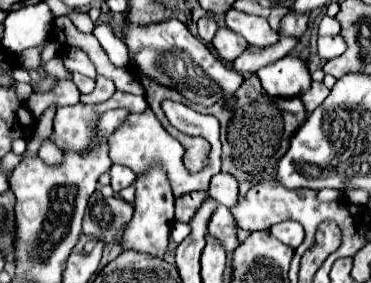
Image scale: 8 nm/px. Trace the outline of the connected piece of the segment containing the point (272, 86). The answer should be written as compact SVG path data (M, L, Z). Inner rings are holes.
M291 54L261 68L257 76L269 96L291 98L303 94L311 86L307 64L301 58L295 58Z

